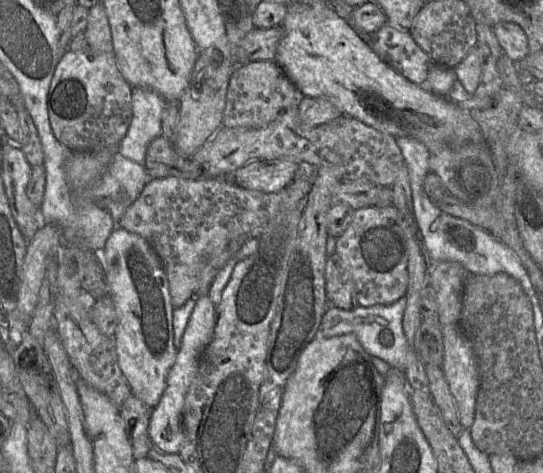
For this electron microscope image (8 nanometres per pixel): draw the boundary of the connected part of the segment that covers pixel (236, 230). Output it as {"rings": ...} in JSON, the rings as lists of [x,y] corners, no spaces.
{"rings":[[[305,165],[302,168],[301,171],[300,170],[298,171],[298,174],[296,175],[296,177],[294,178],[294,180],[291,182],[290,185],[288,185],[284,189],[282,189],[280,191],[277,191],[277,192],[274,192],[274,193],[266,193],[266,192],[261,192],[261,191],[257,191],[257,190],[247,190],[247,189],[244,189],[244,188],[241,188],[241,187],[237,186],[236,184],[234,184],[234,183],[232,183],[230,181],[225,180],[222,177],[206,177],[206,178],[202,178],[202,179],[183,179],[183,178],[178,178],[178,177],[167,177],[167,178],[162,178],[162,179],[150,179],[150,181],[146,184],[146,186],[145,186],[143,192],[141,193],[141,195],[125,211],[125,213],[124,213],[124,215],[123,215],[123,217],[122,217],[121,221],[120,221],[120,226],[122,228],[124,228],[125,230],[129,231],[129,232],[132,232],[132,233],[140,235],[141,237],[145,238],[149,242],[149,244],[152,246],[152,248],[154,249],[155,253],[157,254],[157,256],[161,260],[162,265],[163,265],[163,267],[165,269],[165,272],[166,272],[166,275],[167,275],[167,278],[168,278],[168,281],[169,281],[169,290],[170,290],[172,305],[173,305],[174,308],[181,307],[188,299],[194,298],[194,296],[196,294],[196,291],[197,291],[197,268],[198,268],[198,265],[199,265],[199,263],[200,263],[200,261],[201,261],[201,259],[202,259],[202,257],[204,255],[215,255],[215,254],[218,254],[219,252],[221,252],[225,248],[227,243],[234,236],[238,236],[238,235],[240,235],[242,233],[247,233],[247,232],[253,231],[257,227],[263,227],[267,223],[267,221],[269,219],[272,220],[280,212],[280,210],[284,207],[285,203],[301,203],[303,205],[303,211],[304,211],[304,205],[306,203],[308,195],[310,194],[310,192],[312,190],[312,187],[313,187],[313,184],[314,184],[314,180],[315,180],[315,175],[316,175],[316,169],[312,165]]]}

